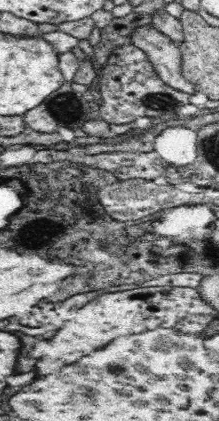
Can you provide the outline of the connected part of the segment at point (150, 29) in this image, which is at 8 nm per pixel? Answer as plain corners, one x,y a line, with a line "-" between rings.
153,24
138,26
130,37
132,43
147,55
151,66
166,85
190,95
196,92
193,83
182,75
182,54
173,39
161,33

